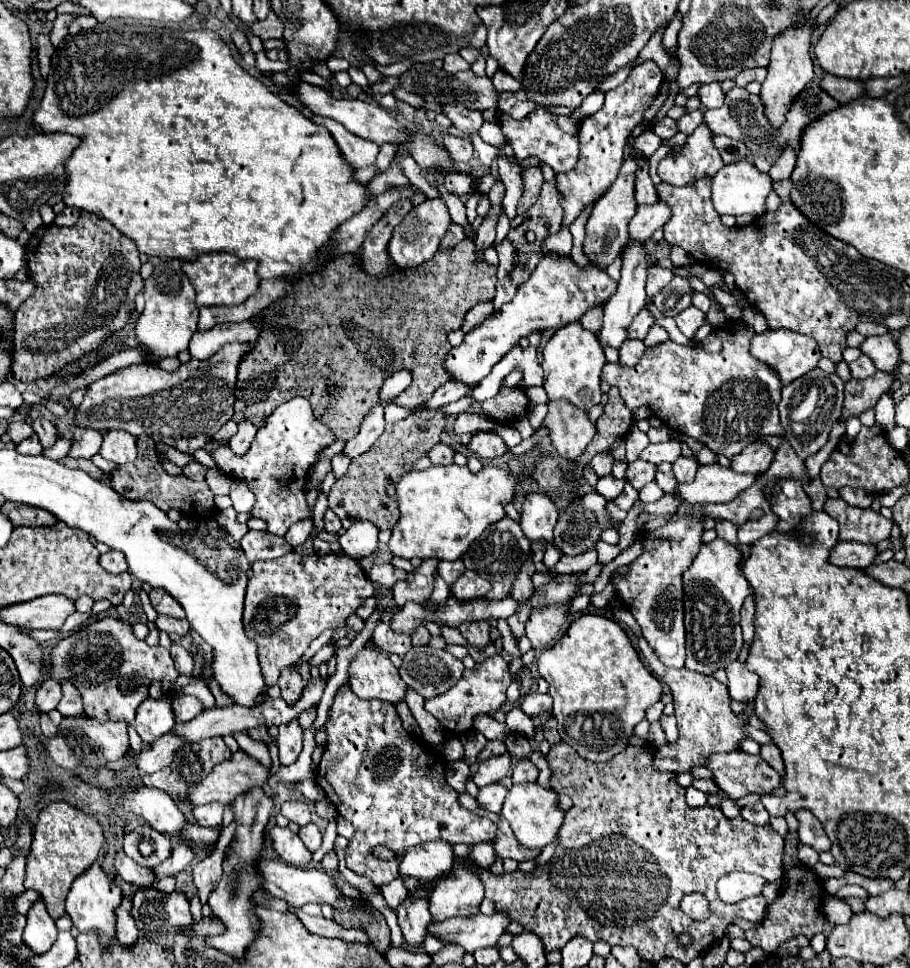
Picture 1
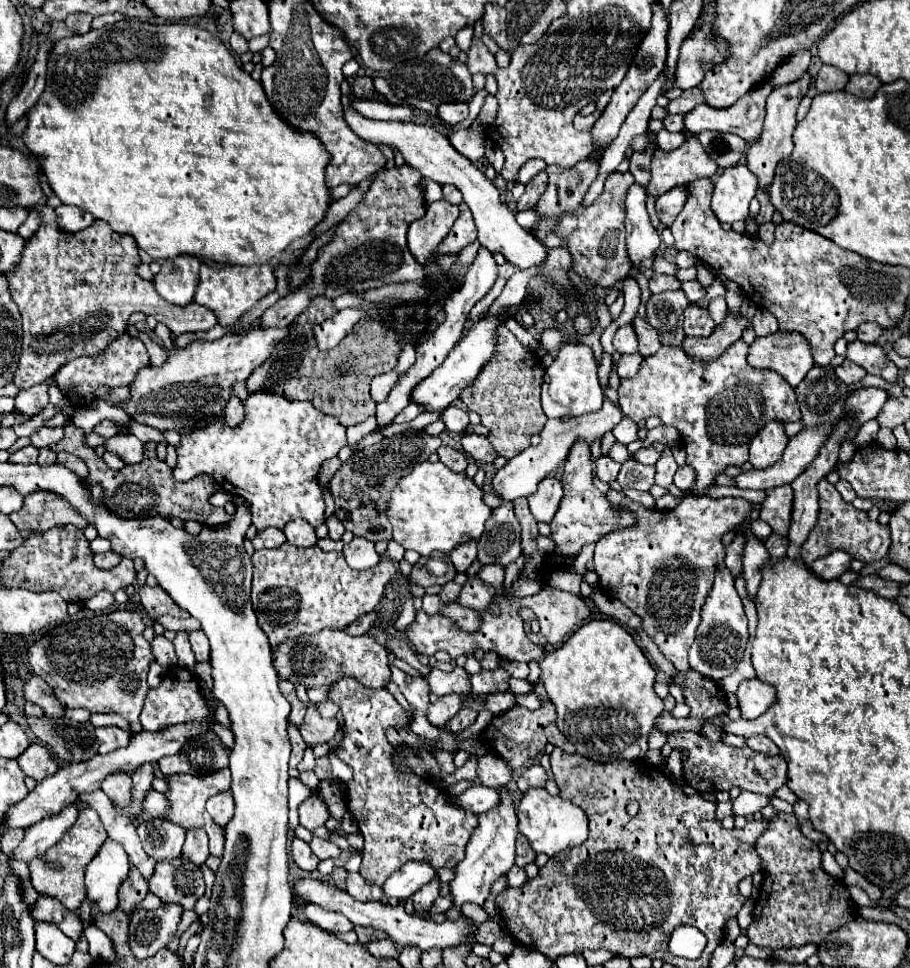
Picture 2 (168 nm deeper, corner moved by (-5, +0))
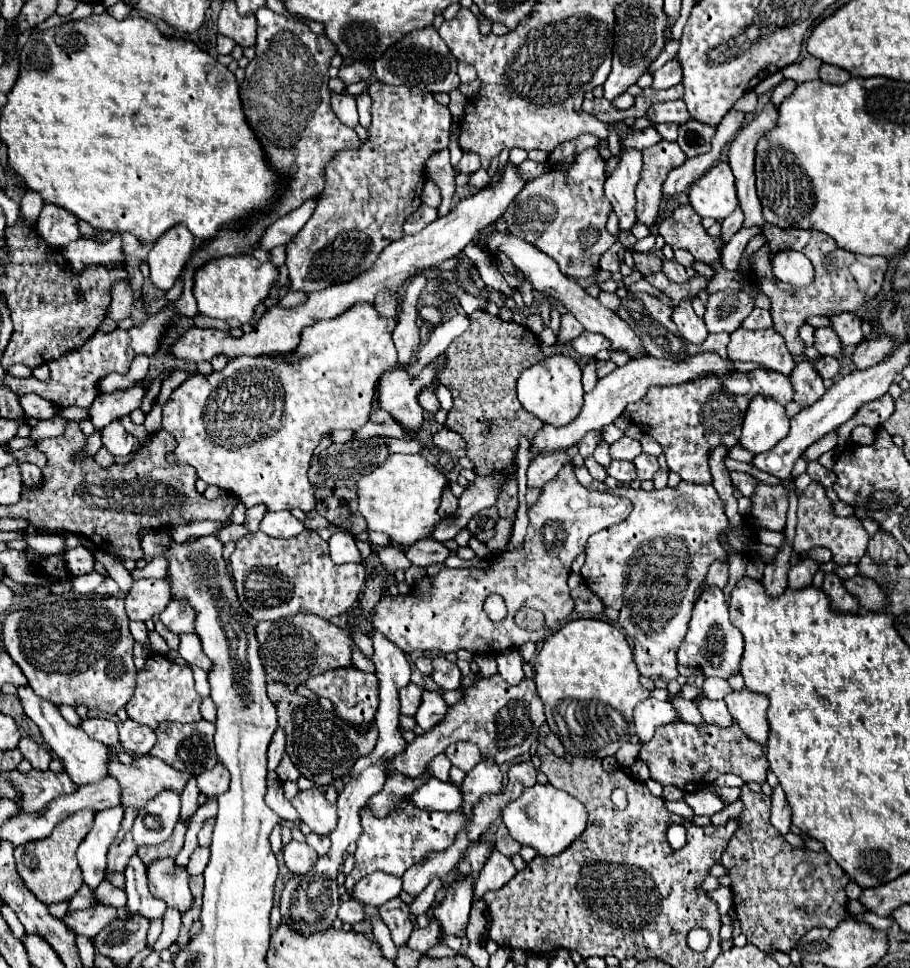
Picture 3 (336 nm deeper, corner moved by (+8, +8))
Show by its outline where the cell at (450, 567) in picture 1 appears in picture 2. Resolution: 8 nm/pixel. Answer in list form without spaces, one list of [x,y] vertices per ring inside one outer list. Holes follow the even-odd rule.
[[[469,542],[467,546],[459,546],[459,550],[451,550],[449,558],[457,572],[465,572],[477,558],[477,542]]]

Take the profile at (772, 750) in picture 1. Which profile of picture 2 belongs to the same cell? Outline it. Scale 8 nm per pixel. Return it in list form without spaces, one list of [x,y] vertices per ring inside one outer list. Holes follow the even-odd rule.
[[[755,736],[755,738],[747,738],[747,746],[755,752],[767,754],[767,756],[777,756],[779,748],[767,738],[767,736]]]

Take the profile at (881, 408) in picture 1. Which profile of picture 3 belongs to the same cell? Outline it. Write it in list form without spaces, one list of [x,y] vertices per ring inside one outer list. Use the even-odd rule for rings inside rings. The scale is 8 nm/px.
[[[816,328],[814,330],[814,348],[822,356],[842,356],[842,346],[838,346],[838,336],[832,328]]]

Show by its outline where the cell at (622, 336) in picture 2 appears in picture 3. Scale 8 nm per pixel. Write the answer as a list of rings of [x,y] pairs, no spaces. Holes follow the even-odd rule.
[[[580,334],[574,342],[572,342],[572,348],[580,354],[580,356],[586,356],[586,358],[594,358],[596,352],[600,350],[608,350],[608,342],[606,338],[602,338],[602,334]]]

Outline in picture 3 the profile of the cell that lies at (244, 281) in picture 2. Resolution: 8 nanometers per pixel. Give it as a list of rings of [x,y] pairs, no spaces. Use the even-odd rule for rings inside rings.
[[[222,256],[206,262],[194,276],[194,298],[198,310],[206,316],[220,320],[238,320],[248,324],[256,312],[256,306],[266,300],[272,286],[278,282],[278,268],[272,262],[258,262],[252,256]]]

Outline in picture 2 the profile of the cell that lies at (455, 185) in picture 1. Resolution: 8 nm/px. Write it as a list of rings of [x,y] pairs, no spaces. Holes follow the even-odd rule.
[[[445,184],[445,186],[443,186],[443,198],[445,198],[447,202],[451,202],[451,204],[461,204],[461,202],[463,202],[463,194],[461,194],[459,188],[453,186],[453,184]]]

